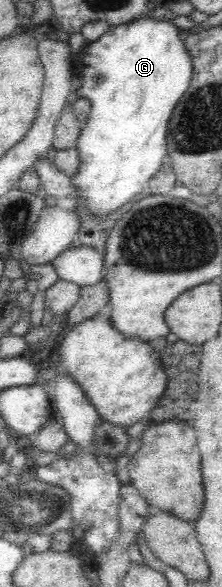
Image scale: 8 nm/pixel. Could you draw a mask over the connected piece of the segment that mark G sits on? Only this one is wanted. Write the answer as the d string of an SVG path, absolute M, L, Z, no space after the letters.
M152 18L140 22L129 22L113 26L108 32L105 32L99 40L95 42L86 43L86 45L72 57L72 71L74 75L80 77L79 86L72 87L72 92L76 94L76 98L86 98L90 102L90 115L86 122L83 124L81 132L79 133L76 142L76 151L79 155L79 170L77 174L71 177L72 188L76 192L76 198L70 201L70 197L65 200L70 204L74 203L77 206L82 206L88 210L88 214L92 218L105 218L107 214L119 210L131 202L133 198L141 194L146 185L149 184L151 178L160 170L167 157L166 138L168 132L168 126L170 124L170 116L173 109L179 99L183 96L185 90L189 86L192 64L190 61L189 53L183 48L183 38L181 36L182 30L177 29L175 25L171 24L171 20L168 22L158 22Z

